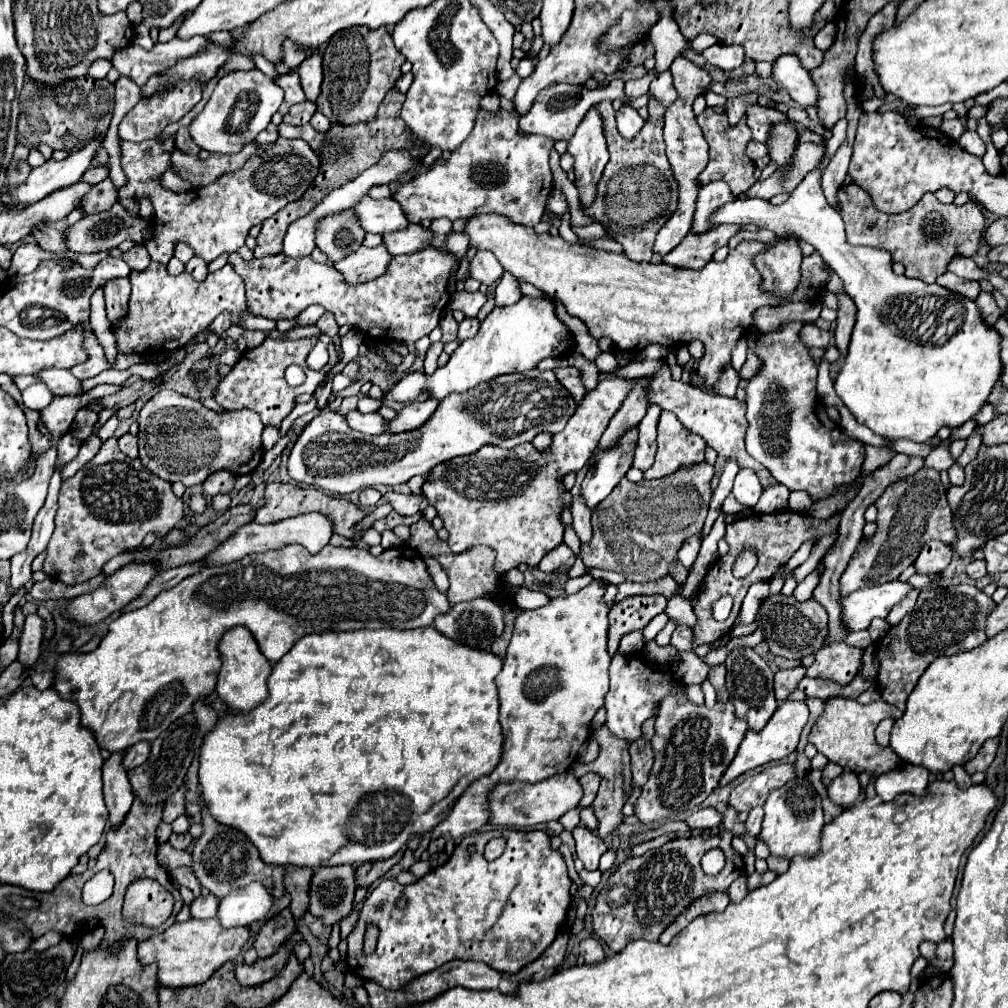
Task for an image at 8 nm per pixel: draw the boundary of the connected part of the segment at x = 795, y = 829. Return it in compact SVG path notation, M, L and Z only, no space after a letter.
M795 778L785 784L785 788L777 788L765 802L765 820L755 842L765 842L773 856L791 860L793 856L811 858L821 848L821 828L825 826L821 798L811 786L807 778Z

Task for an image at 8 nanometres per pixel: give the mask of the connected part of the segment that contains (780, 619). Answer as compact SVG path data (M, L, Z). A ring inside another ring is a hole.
M781 594L769 596L761 606L761 618L765 626L765 640L769 642L771 652L777 656L799 660L823 648L823 640L827 636L827 612L815 598L807 602L797 602L791 596L789 598Z

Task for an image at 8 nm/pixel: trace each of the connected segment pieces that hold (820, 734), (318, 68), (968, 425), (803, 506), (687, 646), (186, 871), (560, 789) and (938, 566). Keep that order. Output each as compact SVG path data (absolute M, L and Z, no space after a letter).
M831 698L825 702L823 714L817 718L817 724L811 728L809 742L831 762L839 764L841 768L853 770L857 774L867 772L873 778L887 774L891 770L901 770L905 764L895 754L893 748L881 748L875 740L875 728L883 718L901 718L901 710L887 704L885 700L877 700L871 704L859 704L857 700L849 698Z
M311 54L303 60L303 64L297 68L301 76L301 86L305 90L305 96L309 102L315 102L319 96L319 88L323 82L323 58L321 54Z
M971 419L962 426L954 428L952 430L953 432L951 432L949 436L950 441L968 438L972 434L977 425L978 425L977 422Z
M795 490L795 492L791 492L791 496L789 496L789 508L791 508L793 512L807 512L813 502L815 502L813 496L807 494L807 492L803 492L803 490Z
M681 624L675 628L675 632L671 634L671 646L677 652L691 652L695 650L695 638L693 638L693 628L687 624Z
M183 866L183 868L173 870L173 872L171 872L171 878L173 878L173 882L175 882L175 884L189 888L195 896L199 896L199 894L201 894L201 884L199 884L199 880L195 878L195 874L191 872L191 868L189 868L189 866Z
M571 772L555 774L537 784L521 784L521 782L499 784L491 792L491 824L525 828L525 826L533 826L533 824L541 824L541 822L559 820L565 812L579 808L581 798L583 798L583 788Z
M931 540L927 546L923 546L919 558L915 560L917 574L941 574L953 558L953 550L949 544L943 544L939 540Z

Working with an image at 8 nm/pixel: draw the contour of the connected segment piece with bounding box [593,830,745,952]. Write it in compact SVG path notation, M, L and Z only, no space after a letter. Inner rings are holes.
M723 830L719 836L711 836L707 840L703 840L701 836L677 838L663 844L661 848L649 850L641 856L625 860L609 880L625 884L629 888L629 900L619 908L611 908L607 902L607 894L601 894L593 910L595 934L613 952L621 952L629 942L639 938L657 942L663 930L671 926L675 918L693 904L693 900L699 900L701 896L707 896L707 894L725 892L731 882L735 882L739 876L745 874L743 856L733 850L731 840L733 840L733 834L729 830ZM711 848L721 848L727 858L725 868L717 876L707 876L699 864L703 854Z

